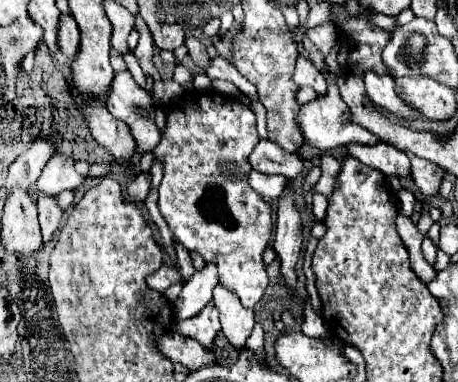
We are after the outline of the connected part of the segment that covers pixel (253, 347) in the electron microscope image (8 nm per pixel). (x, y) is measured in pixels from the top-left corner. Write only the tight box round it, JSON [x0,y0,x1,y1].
[245,323,266,361]

